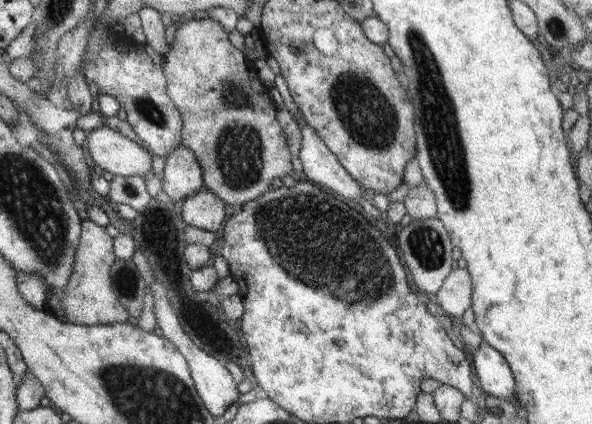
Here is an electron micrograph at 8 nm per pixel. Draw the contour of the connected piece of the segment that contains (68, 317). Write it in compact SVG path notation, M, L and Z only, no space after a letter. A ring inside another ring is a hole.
M89 219L81 221L81 234L75 254L73 254L73 266L71 272L67 277L65 286L62 286L58 295L51 295L46 298L44 302L44 311L51 314L56 320L62 324L68 323L69 325L111 325L112 323L125 323L129 318L128 312L121 306L111 288L111 279L109 269L115 261L115 256L112 250L112 238L109 237L105 228L97 226Z

